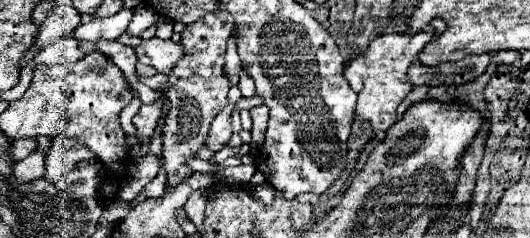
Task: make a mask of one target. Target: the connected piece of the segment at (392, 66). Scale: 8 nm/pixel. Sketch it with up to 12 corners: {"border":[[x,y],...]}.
{"border":[[430,32],[384,34],[344,76],[374,130],[396,122]]}

